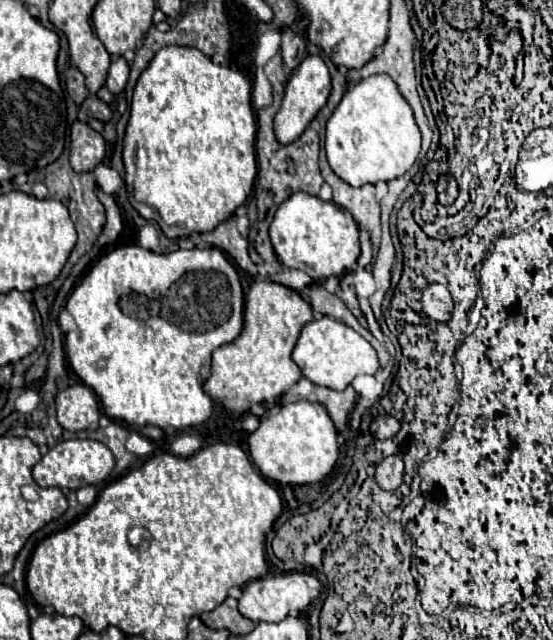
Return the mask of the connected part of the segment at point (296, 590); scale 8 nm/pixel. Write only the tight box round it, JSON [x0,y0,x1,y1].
[239,571,322,623]

